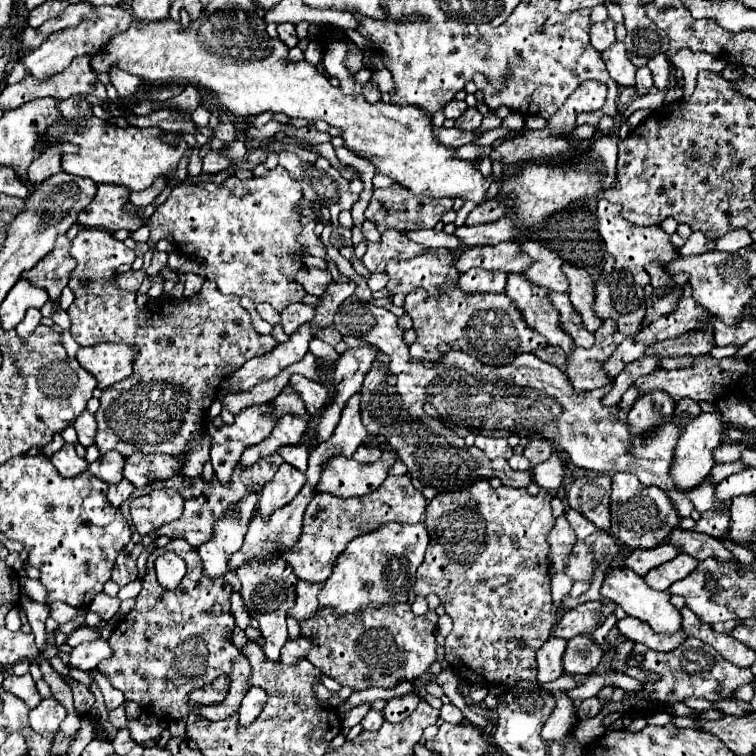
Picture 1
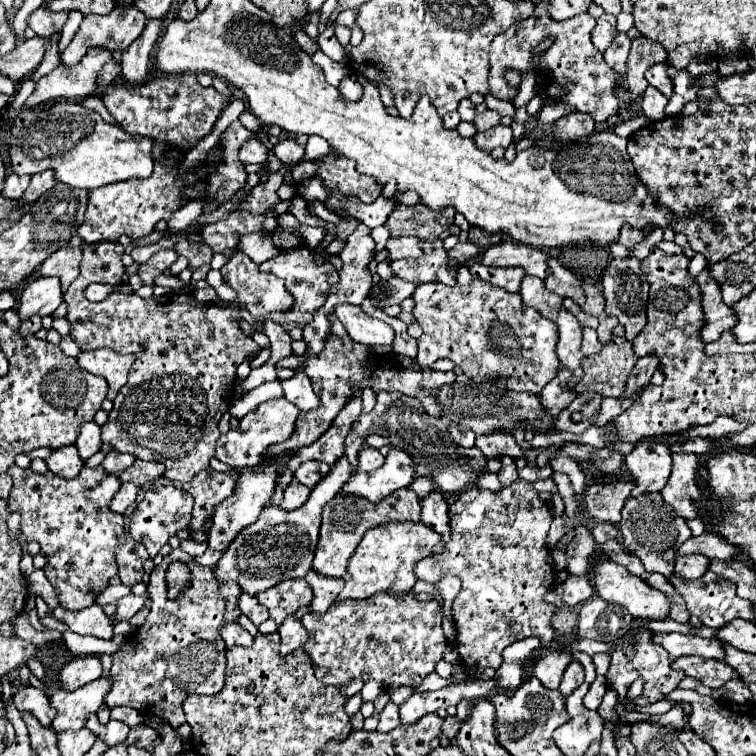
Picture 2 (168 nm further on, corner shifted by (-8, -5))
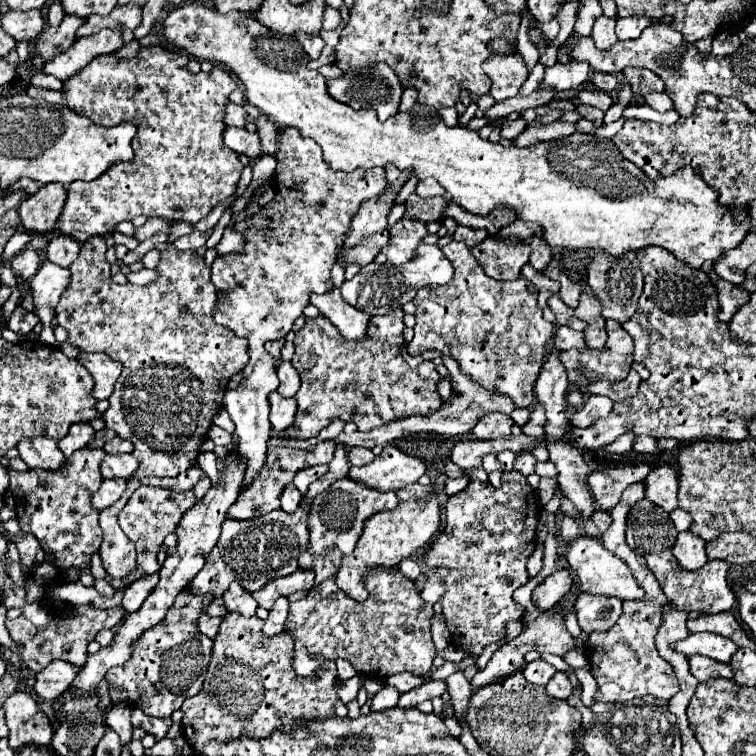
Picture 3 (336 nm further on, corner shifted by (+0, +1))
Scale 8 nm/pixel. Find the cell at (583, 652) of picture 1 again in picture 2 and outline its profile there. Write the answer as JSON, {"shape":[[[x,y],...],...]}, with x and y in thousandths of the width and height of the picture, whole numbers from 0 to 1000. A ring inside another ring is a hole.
{"shape":[[[758,873],[758,876],[750,881],[747,894],[745,894],[745,902],[742,902],[742,907],[739,907],[742,918],[745,918],[745,921],[755,918],[763,907],[771,905],[771,899],[774,899],[774,886],[771,886],[771,881],[769,881],[766,876]]]}

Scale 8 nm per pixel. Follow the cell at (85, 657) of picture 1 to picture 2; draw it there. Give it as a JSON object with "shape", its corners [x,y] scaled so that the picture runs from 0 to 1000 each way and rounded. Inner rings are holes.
{"shape":[[[120,865],[120,868],[102,868],[97,870],[78,892],[78,905],[86,913],[97,913],[104,907],[112,907],[123,899],[128,899],[134,894],[134,873],[131,868]]]}

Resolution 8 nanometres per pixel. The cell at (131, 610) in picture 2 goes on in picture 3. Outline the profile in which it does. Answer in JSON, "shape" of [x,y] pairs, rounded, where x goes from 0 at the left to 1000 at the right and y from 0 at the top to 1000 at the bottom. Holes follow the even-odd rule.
{"shape":[[[202,759],[202,762],[192,762],[192,765],[184,765],[179,770],[173,770],[168,778],[165,778],[165,788],[163,788],[163,804],[173,812],[173,810],[181,810],[187,804],[187,799],[192,796],[192,791],[202,783],[202,778],[208,775],[208,767],[210,762]]]}

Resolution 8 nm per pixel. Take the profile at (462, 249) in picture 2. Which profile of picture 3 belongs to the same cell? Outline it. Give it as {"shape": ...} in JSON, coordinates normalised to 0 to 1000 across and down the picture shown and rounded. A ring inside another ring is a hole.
{"shape":[[[554,323],[554,325],[552,325],[552,333],[549,333],[549,341],[544,344],[544,349],[522,352],[522,349],[517,349],[517,347],[509,347],[509,349],[491,347],[488,352],[480,352],[480,354],[470,362],[467,370],[454,373],[451,389],[454,389],[456,399],[462,399],[467,407],[475,407],[478,413],[483,413],[483,415],[488,415],[488,418],[515,415],[517,410],[530,407],[533,402],[538,402],[538,392],[546,394],[554,381],[569,377],[586,377],[595,373],[599,368],[601,354],[597,348],[593,348],[594,345],[589,343],[581,325]]]}

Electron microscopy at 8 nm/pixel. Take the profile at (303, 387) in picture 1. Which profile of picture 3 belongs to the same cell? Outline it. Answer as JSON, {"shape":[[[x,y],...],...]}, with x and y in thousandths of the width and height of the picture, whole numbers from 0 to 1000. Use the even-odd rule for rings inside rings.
{"shape":[[[369,479],[366,484],[366,497],[369,497],[369,521],[374,521],[377,526],[388,526],[396,516],[396,495],[388,487],[385,479]]]}

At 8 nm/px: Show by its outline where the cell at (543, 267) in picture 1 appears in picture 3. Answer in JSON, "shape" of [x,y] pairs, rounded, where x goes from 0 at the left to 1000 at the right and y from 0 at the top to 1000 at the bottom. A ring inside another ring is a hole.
{"shape":[[[731,357],[731,365],[729,365],[729,368],[739,370],[739,376],[742,376],[742,384],[739,384],[742,397],[745,397],[753,407],[763,407],[763,402],[766,402],[766,389],[769,389],[769,378],[766,378],[766,376],[758,376],[747,362],[742,362],[742,360],[737,360],[737,357]]]}

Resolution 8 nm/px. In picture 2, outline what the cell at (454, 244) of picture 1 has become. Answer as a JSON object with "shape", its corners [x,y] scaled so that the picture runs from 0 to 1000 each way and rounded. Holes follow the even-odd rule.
{"shape":[[[533,312],[533,315],[515,315],[512,317],[512,331],[515,331],[515,344],[528,344],[528,341],[554,341],[560,339],[557,320],[549,312]]]}

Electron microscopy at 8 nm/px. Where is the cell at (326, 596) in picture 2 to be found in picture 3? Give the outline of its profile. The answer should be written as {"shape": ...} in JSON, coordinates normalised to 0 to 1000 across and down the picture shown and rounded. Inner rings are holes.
{"shape":[[[406,725],[396,735],[396,749],[414,751],[417,754],[417,772],[425,772],[427,767],[433,767],[448,757],[451,735],[454,733],[448,733],[448,728],[438,728],[438,733],[411,733],[411,728]]]}

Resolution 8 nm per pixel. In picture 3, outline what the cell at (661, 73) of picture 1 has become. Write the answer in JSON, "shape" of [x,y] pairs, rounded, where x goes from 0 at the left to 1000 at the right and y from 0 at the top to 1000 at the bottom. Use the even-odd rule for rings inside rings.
{"shape":[[[829,90],[824,93],[824,103],[827,108],[835,114],[837,124],[858,124],[858,122],[880,122],[877,106],[864,98],[861,93],[851,93],[851,90]]]}

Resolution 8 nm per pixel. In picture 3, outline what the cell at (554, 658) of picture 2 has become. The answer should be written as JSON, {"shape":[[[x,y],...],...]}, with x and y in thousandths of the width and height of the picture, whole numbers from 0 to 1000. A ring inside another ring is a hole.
{"shape":[[[705,873],[705,876],[700,876],[700,878],[694,881],[692,894],[694,894],[694,899],[702,902],[702,905],[716,905],[716,907],[721,907],[721,905],[731,897],[734,889],[737,889],[737,886],[734,886],[729,878],[724,878],[721,873]]]}

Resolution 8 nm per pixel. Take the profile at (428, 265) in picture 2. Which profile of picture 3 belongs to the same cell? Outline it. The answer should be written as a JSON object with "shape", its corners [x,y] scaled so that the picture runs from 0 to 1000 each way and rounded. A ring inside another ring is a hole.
{"shape":[[[530,288],[515,302],[515,307],[517,307],[517,320],[512,320],[512,325],[507,325],[504,333],[512,339],[515,347],[536,349],[549,339],[549,328],[560,317],[565,302],[554,291]]]}

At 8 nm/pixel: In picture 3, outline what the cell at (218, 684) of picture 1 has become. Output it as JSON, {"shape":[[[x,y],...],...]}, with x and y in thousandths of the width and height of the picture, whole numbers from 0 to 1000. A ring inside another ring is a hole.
{"shape":[[[306,810],[295,817],[295,823],[290,828],[290,839],[282,847],[284,852],[282,852],[282,862],[279,862],[279,878],[274,884],[274,894],[269,902],[269,913],[261,921],[247,923],[239,934],[239,939],[245,942],[245,947],[239,952],[245,976],[261,995],[276,979],[306,981],[306,979],[313,979],[316,974],[351,976],[372,960],[393,958],[393,950],[443,947],[440,929],[448,923],[443,876],[430,876],[427,881],[422,881],[419,892],[396,897],[385,884],[385,870],[388,870],[385,836],[377,833],[374,839],[366,839],[366,841],[351,841],[345,831],[348,831],[348,820],[340,815],[324,817],[316,810]]]}

